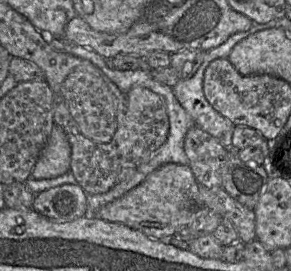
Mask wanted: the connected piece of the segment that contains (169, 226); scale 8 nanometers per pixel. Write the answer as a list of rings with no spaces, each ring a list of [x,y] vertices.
[[[166,163],[151,172],[139,185],[103,205],[95,216],[122,223],[153,239],[173,238],[179,227],[190,226],[200,208],[199,184],[189,165]]]

